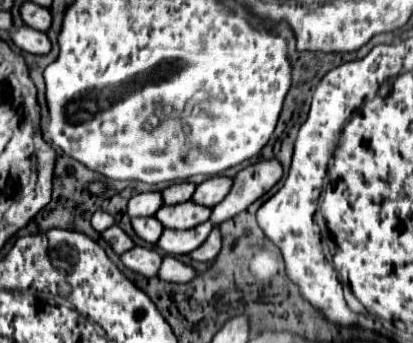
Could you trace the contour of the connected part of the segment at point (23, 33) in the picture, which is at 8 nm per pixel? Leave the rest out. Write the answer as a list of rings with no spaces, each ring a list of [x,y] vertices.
[[[29,26],[13,28],[11,40],[15,42],[15,46],[19,46],[21,50],[31,52],[31,54],[47,54],[51,50],[51,42],[49,42],[47,34],[35,30],[35,28],[29,28]]]

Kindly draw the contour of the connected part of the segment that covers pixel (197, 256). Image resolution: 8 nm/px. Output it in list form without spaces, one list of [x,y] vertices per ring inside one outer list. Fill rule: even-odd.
[[[213,228],[209,238],[205,240],[205,244],[201,244],[197,250],[193,250],[189,254],[189,258],[195,262],[213,262],[217,258],[219,250],[221,250],[221,234],[217,228]]]

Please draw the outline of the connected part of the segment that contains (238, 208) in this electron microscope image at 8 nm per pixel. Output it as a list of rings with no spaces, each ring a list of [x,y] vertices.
[[[261,160],[257,164],[247,166],[233,178],[233,186],[229,194],[211,210],[211,224],[217,226],[239,212],[243,212],[257,198],[267,194],[283,176],[283,168],[277,160]]]

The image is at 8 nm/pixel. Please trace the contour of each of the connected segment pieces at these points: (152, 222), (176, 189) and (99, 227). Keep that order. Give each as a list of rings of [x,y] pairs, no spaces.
[[[133,218],[131,220],[131,226],[133,226],[133,230],[135,230],[135,234],[141,238],[141,240],[145,240],[145,242],[149,242],[149,244],[155,244],[157,240],[159,240],[159,236],[161,236],[161,232],[163,232],[163,226],[157,222],[157,218]]]
[[[191,182],[173,184],[173,186],[169,186],[169,188],[165,188],[165,190],[161,192],[163,204],[165,204],[165,206],[175,206],[175,204],[187,202],[187,200],[191,200],[193,192],[195,192],[195,184],[191,184]]]
[[[97,210],[97,212],[93,214],[93,218],[91,218],[91,226],[93,226],[97,232],[103,232],[103,230],[107,230],[107,228],[113,226],[113,224],[115,224],[115,218],[113,218],[111,214],[103,212],[103,210]]]

